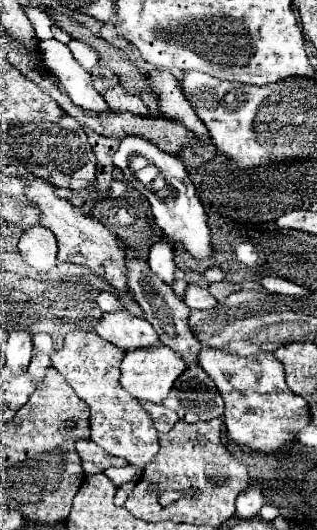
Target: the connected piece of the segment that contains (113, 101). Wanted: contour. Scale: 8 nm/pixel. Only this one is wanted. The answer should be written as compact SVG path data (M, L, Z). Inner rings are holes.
M119 83L115 87L111 87L111 89L107 89L103 93L103 97L105 97L109 109L115 109L115 111L129 109L129 111L133 111L137 115L149 115L149 107L137 95L127 93Z

